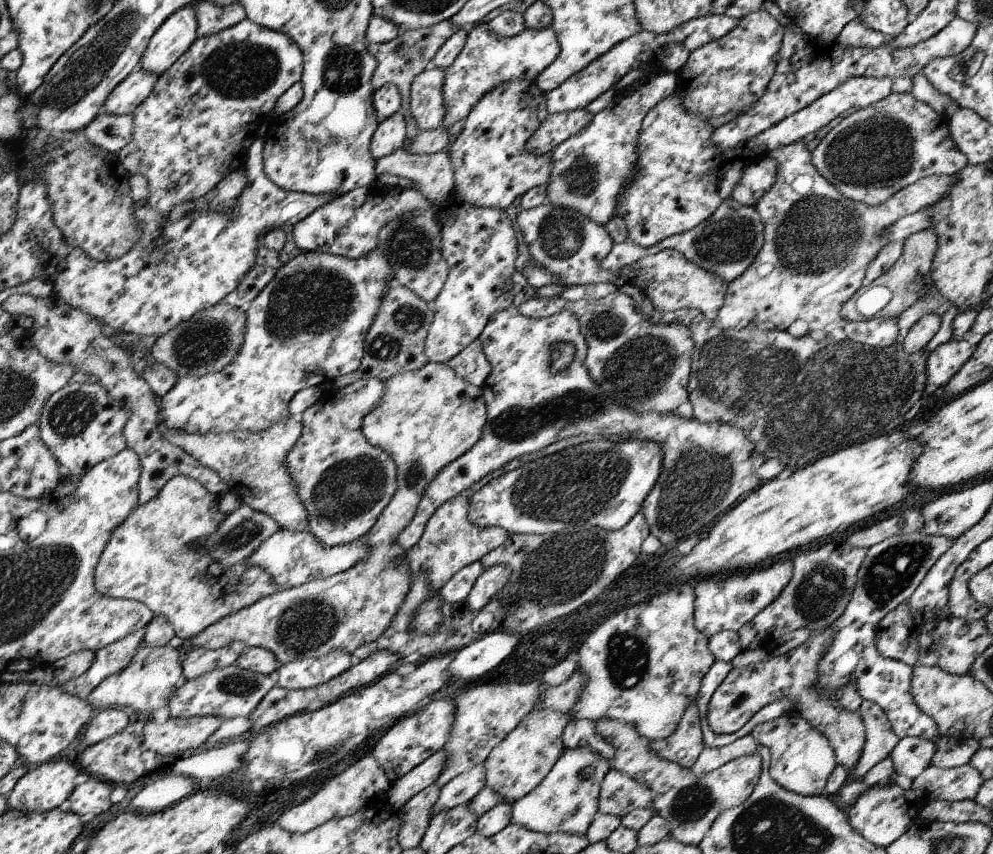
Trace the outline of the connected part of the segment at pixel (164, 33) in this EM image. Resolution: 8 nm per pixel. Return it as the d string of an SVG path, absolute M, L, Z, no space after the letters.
M186 5L172 13L162 28L151 38L147 51L138 68L152 71L159 76L172 66L198 38L198 21L193 5Z

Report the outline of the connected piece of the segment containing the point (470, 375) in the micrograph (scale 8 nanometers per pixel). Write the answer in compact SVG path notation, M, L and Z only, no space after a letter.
M478 340L446 364L450 365L456 374L460 375L460 378L477 387L486 384L486 380L491 374L490 360L483 350L482 343Z

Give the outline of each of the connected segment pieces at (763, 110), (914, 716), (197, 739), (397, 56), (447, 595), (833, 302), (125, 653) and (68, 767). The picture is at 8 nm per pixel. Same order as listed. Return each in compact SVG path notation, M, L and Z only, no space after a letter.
M956 16L946 28L940 30L934 37L901 49L892 47L890 38L887 38L879 47L848 48L836 40L826 42L821 38L810 36L800 27L784 28L785 34L779 62L771 82L767 86L766 93L746 112L738 114L730 122L722 124L712 135L713 143L721 149L736 149L738 146L746 144L748 140L758 136L763 130L772 128L786 117L791 117L804 107L810 106L814 101L818 101L820 97L830 93L831 90L852 77L913 78L935 58L956 56L966 50L977 31L975 22Z
M915 533L894 535L871 546L859 570L855 592L846 612L830 628L833 630L831 649L819 662L821 693L840 692L846 683L856 683L858 692L872 702L878 703L887 713L894 731L901 739L922 737L935 740L939 730L930 718L914 702L910 687L913 668L905 662L883 657L876 648L875 630L888 612L900 603L908 602L912 593L924 580L926 573L953 544L956 539Z
M208 715L185 719L169 718L164 724L152 719L144 727L144 746L168 762L171 754L202 746L222 724L222 717Z
M442 21L438 25L426 27L423 29L414 29L401 33L399 37L387 43L376 44L370 42L367 50L371 51L378 59L378 68L375 70L374 78L371 80L373 86L377 89L384 84L392 83L398 87L403 98L402 111L407 116L407 140L403 149L407 152L407 146L411 138L419 131L415 120L411 118L411 113L407 110L410 100L410 89L413 78L427 68L427 64L434 58L438 49L453 35L460 27L453 25L448 21Z
M481 561L473 562L457 572L440 589L440 596L446 603L465 604L467 594L472 590L476 579L483 573L484 568Z
M803 141L773 150L770 157L777 162L777 179L774 186L755 204L759 214L764 214L764 222L768 222L768 242L763 242L760 258L752 262L752 270L748 270L740 282L732 281L729 284L726 300L715 322L721 329L744 329L760 325L786 330L800 318L809 324L810 332L824 330L828 334L832 330L842 330L847 325L842 308L863 288L868 265L888 244L888 227L902 217L939 203L951 193L958 176L930 175L899 190L883 204L867 205L847 199L825 179L814 165L814 157Z
M136 631L125 639L99 650L92 668L80 678L72 678L61 687L70 694L88 699L89 696L113 674L126 670L131 665L132 657L138 645L144 641L145 631Z
M56 758L54 761L39 765L35 770L28 772L12 791L9 796L11 809L43 813L60 808L75 793L78 776L80 776L80 770L77 764L72 764L72 761Z

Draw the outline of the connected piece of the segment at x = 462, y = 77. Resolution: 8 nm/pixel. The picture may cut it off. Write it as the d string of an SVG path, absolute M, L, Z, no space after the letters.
M480 21L469 28L467 41L456 60L446 68L446 85L443 90L446 117L442 129L451 128L456 122L466 120L474 105L491 90L504 83L521 80L534 81L560 54L558 37L552 26L536 30L526 28L516 36L501 36L488 28L487 21Z

